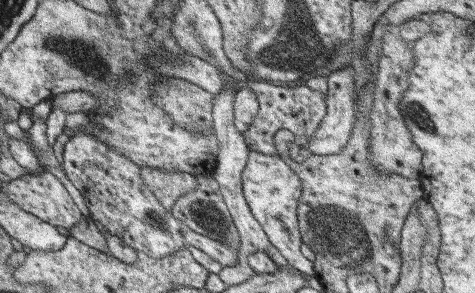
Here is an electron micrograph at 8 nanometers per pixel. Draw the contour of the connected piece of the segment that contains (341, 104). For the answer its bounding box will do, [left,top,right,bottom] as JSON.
[305,65,359,155]

